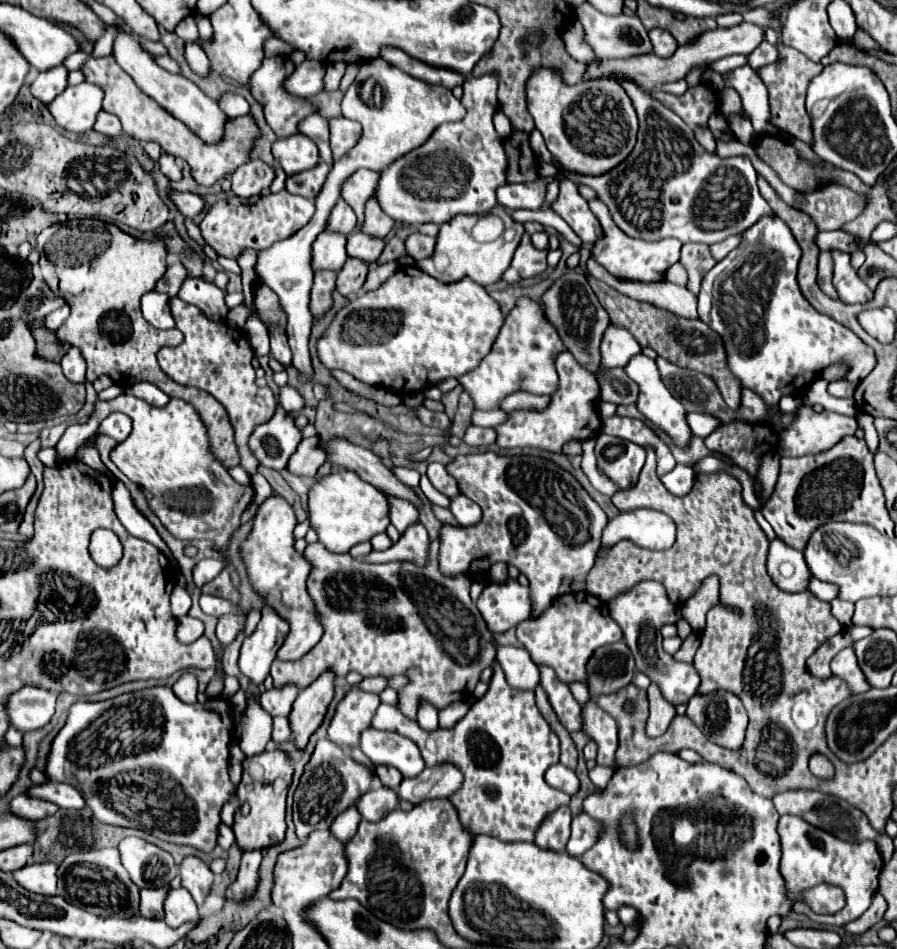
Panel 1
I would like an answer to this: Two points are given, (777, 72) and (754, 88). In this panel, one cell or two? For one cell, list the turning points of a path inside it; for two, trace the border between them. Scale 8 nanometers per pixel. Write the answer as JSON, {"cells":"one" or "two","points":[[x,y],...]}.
{"cells":"two","points":[[757,70],[758,76],[760,76],[762,83],[764,83],[768,90],[768,97],[770,97],[770,115],[772,115],[770,123],[772,124]]}

